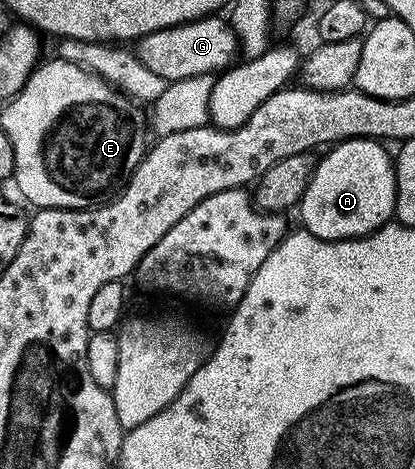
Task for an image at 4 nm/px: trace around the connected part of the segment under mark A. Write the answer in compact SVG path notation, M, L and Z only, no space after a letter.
M352 138L346 142L330 145L322 158L316 159L313 175L299 203L300 225L324 242L341 242L345 238L363 238L374 234L394 217L395 208L395 162L384 150L380 141L371 138Z

